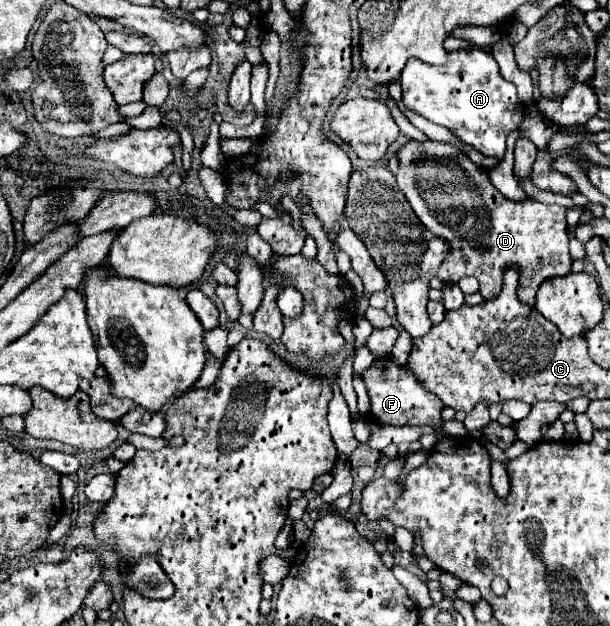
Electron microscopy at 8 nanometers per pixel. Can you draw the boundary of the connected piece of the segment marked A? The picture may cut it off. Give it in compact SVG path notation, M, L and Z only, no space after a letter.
M472 47L472 51L466 51L466 49L452 51L448 65L442 65L442 67L422 63L420 59L408 59L408 63L402 71L402 77L400 77L400 85L402 85L402 101L408 109L412 109L412 111L424 115L426 119L450 129L460 141L472 145L482 155L502 159L504 151L506 151L506 137L512 131L516 131L524 119L526 107L518 99L514 83L508 83L500 75L498 63L494 61L494 57L478 47Z

